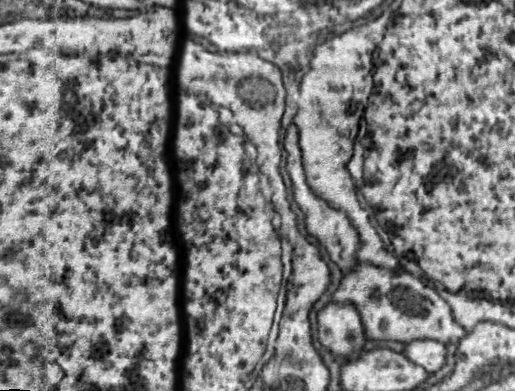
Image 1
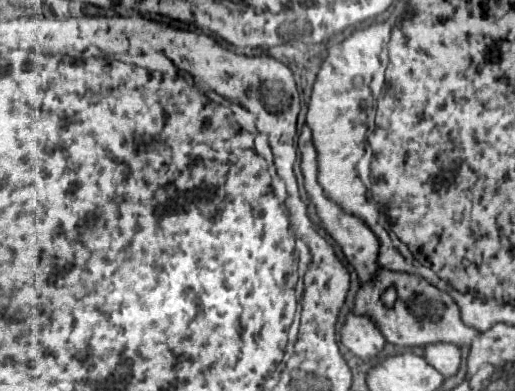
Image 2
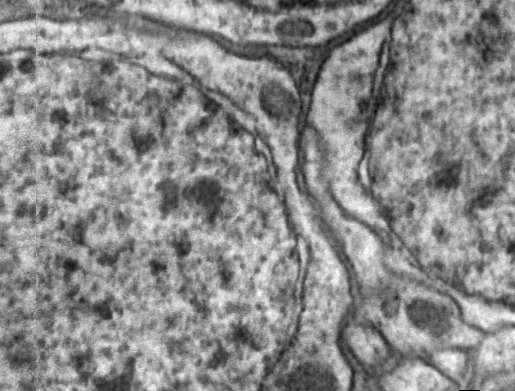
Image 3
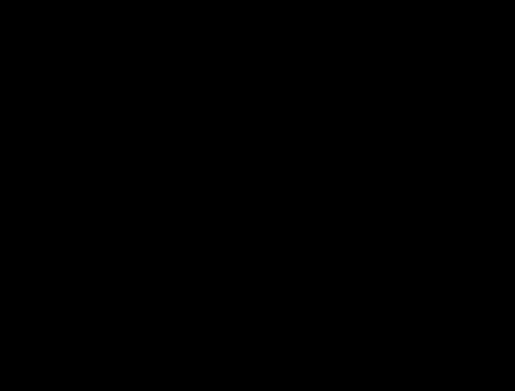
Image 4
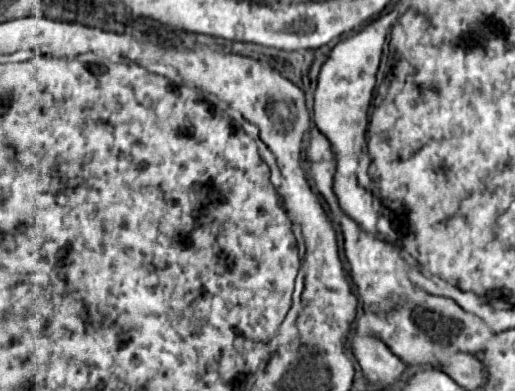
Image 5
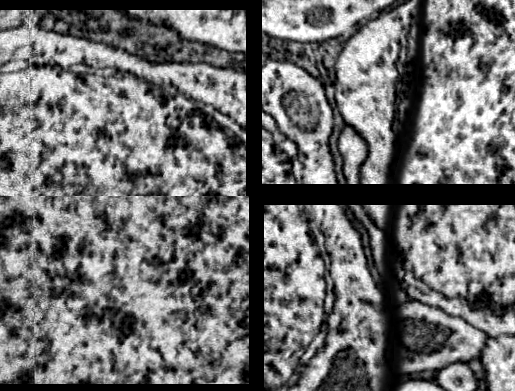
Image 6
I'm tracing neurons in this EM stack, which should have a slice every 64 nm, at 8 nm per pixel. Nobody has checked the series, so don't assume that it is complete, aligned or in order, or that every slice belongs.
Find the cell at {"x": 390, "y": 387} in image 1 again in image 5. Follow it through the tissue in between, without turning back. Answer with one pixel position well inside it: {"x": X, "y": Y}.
{"x": 431, "y": 388}

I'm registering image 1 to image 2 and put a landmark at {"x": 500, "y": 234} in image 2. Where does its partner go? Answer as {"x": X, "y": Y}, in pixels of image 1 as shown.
{"x": 493, "y": 234}

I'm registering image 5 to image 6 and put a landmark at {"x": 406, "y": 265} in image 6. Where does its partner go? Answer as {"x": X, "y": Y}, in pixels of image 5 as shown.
{"x": 423, "y": 259}

